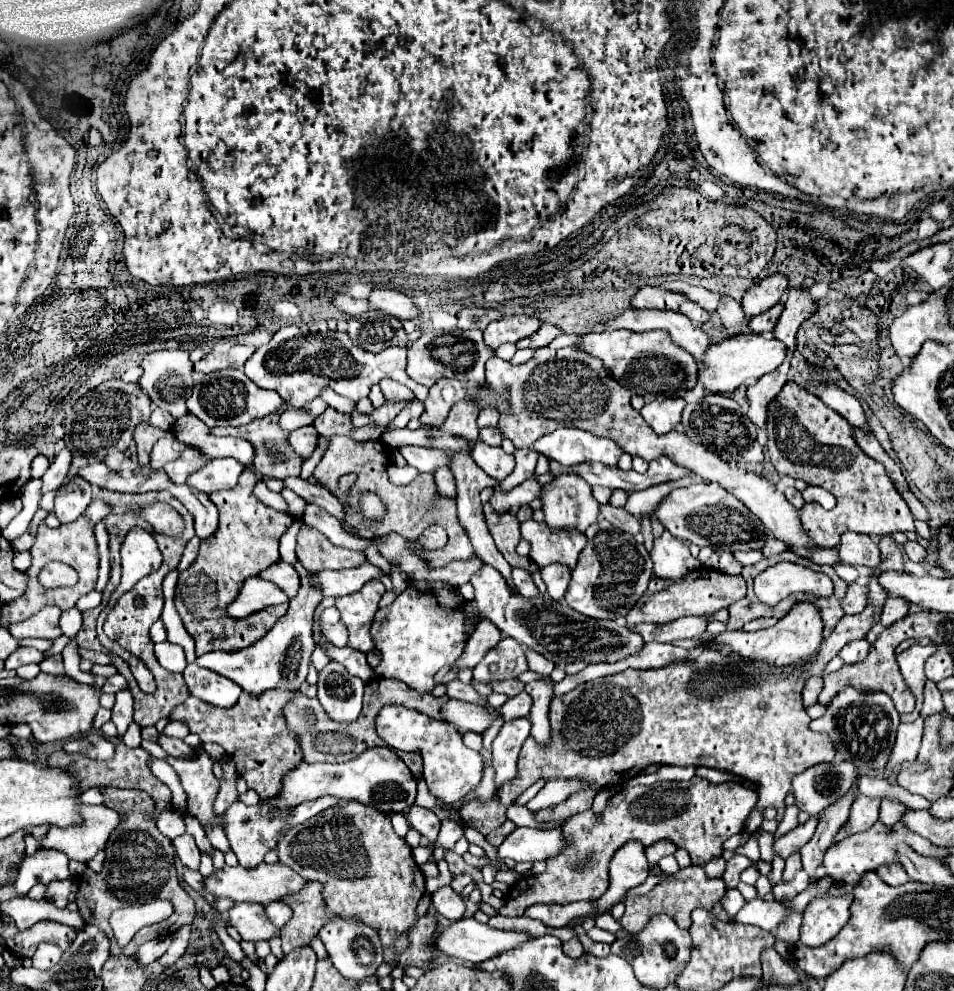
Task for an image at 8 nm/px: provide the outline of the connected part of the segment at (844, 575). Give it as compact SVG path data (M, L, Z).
M844 563L834 565L834 571L836 571L836 575L838 575L840 579L844 579L846 585L854 583L854 581L858 579L858 575L860 575L860 571L858 571L856 567L852 567L852 565L844 565Z

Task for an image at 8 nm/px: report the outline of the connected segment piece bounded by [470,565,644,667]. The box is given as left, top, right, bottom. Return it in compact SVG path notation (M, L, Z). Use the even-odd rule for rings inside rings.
M482 565L482 569L472 575L470 583L476 591L474 601L482 619L492 621L504 637L514 637L518 643L524 643L526 647L542 653L546 659L554 661L560 667L580 659L588 663L614 663L636 653L644 645L638 633L632 633L628 627L620 627L616 621L588 619L586 615L580 615L566 603L558 601L524 599L512 595L504 583L504 577L492 565Z

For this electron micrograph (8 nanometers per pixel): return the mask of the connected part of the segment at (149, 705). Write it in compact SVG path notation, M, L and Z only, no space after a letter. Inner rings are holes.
M148 635L148 651L136 651L136 657L144 661L144 665L152 671L152 675L154 675L154 679L156 679L156 691L154 691L154 693L144 693L144 691L138 687L136 679L134 679L131 674L128 663L126 663L124 659L118 659L116 655L112 655L114 667L116 667L118 673L122 673L122 675L128 679L128 683L130 683L130 691L132 691L132 695L134 695L134 721L136 721L138 725L142 725L142 727L154 725L154 723L156 723L158 719L162 719L162 717L170 717L172 709L178 707L178 705L182 705L182 703L190 697L190 691L188 691L188 685L186 685L184 677L182 677L182 675L174 675L174 673L162 669L160 663L156 661L152 649L154 649L154 643L152 643L152 639L150 639L150 635Z

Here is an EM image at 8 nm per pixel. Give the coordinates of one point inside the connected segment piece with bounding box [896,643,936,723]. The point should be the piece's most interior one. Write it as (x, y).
(911, 661)

